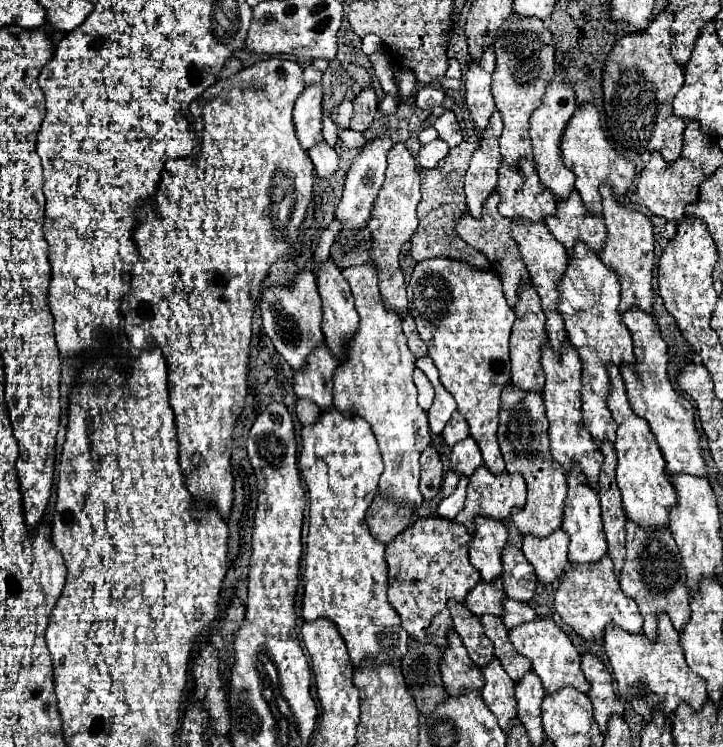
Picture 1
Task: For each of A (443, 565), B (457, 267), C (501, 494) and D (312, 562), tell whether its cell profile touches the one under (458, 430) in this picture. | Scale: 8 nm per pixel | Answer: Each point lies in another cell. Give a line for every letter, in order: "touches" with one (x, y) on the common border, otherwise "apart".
A: apart
B: touches (465, 420)
C: apart
D: apart

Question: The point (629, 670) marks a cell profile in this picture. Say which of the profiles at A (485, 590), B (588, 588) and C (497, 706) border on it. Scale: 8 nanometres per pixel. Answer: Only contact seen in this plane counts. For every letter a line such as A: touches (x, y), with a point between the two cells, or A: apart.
A: apart
B: touches (621, 628)
C: apart

